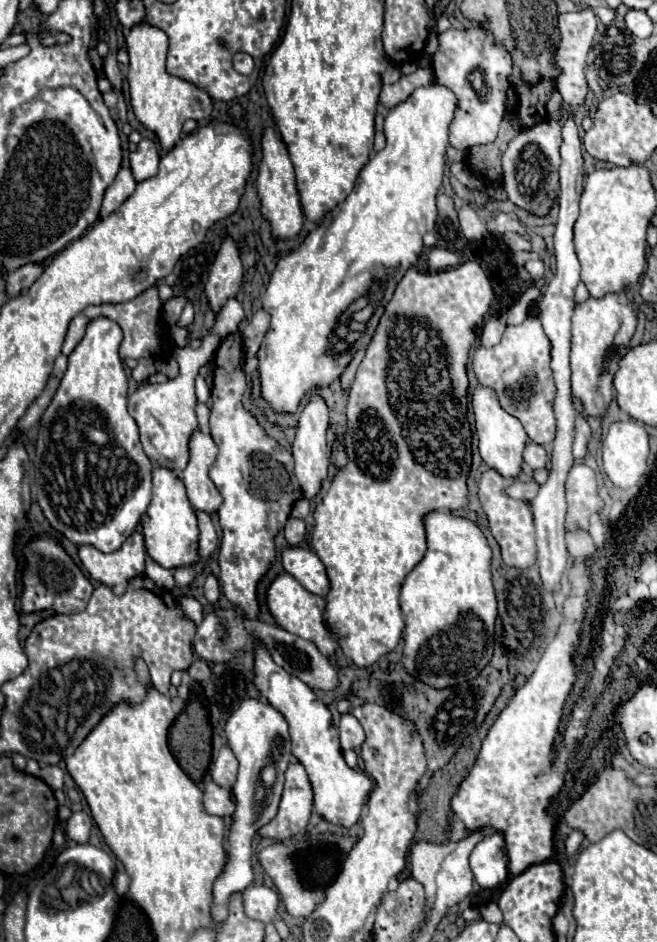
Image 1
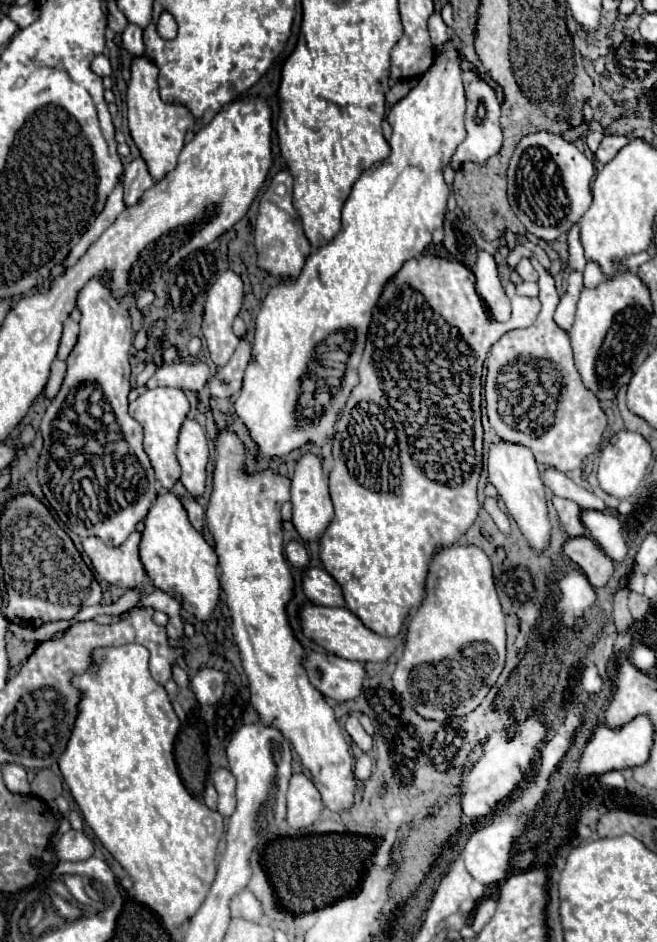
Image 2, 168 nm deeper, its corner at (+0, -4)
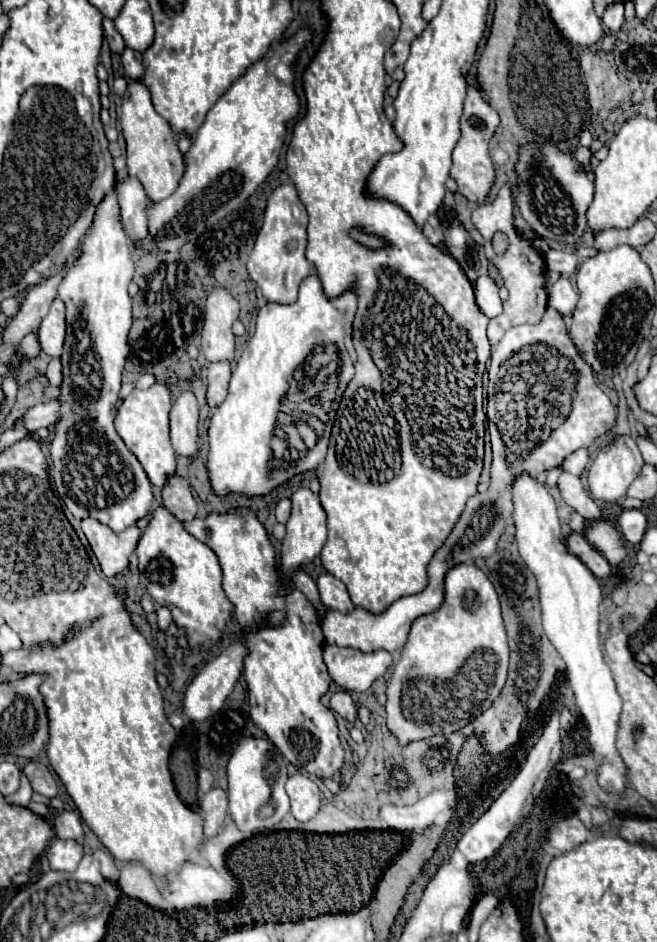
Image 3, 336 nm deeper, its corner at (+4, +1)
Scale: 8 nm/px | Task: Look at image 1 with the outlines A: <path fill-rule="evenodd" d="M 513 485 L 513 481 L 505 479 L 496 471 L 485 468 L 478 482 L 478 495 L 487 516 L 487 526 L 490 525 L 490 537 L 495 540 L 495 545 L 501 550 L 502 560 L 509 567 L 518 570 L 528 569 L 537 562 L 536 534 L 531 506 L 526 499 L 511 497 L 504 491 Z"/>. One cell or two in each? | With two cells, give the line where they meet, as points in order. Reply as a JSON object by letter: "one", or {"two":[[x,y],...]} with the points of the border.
{"A":"one"}

